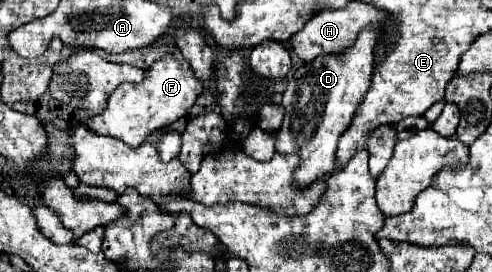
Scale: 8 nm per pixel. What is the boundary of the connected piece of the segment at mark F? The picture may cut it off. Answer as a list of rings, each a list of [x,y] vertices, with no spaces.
[[[167,56],[157,60],[149,70],[141,84],[121,84],[113,94],[109,106],[101,114],[87,112],[83,124],[95,134],[107,134],[113,138],[123,140],[127,146],[137,148],[141,142],[159,128],[169,126],[171,122],[179,120],[203,92],[203,86],[193,76],[187,60]]]

